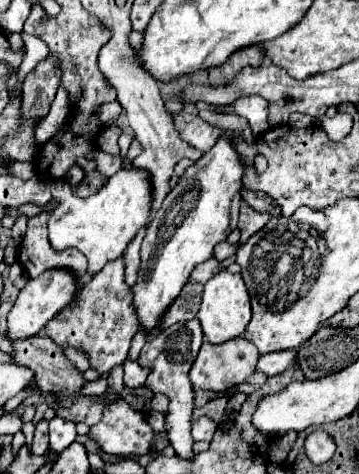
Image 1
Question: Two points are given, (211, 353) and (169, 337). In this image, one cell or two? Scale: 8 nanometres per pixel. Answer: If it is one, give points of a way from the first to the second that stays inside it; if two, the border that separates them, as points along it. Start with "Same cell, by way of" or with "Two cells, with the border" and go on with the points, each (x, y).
Two cells, with the border (195, 391), (189, 379), (189, 373), (204, 340)

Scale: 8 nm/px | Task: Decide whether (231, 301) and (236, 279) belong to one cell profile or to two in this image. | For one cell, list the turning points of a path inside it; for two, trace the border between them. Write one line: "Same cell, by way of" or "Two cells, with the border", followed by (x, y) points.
Same cell, by way of (231, 288)

